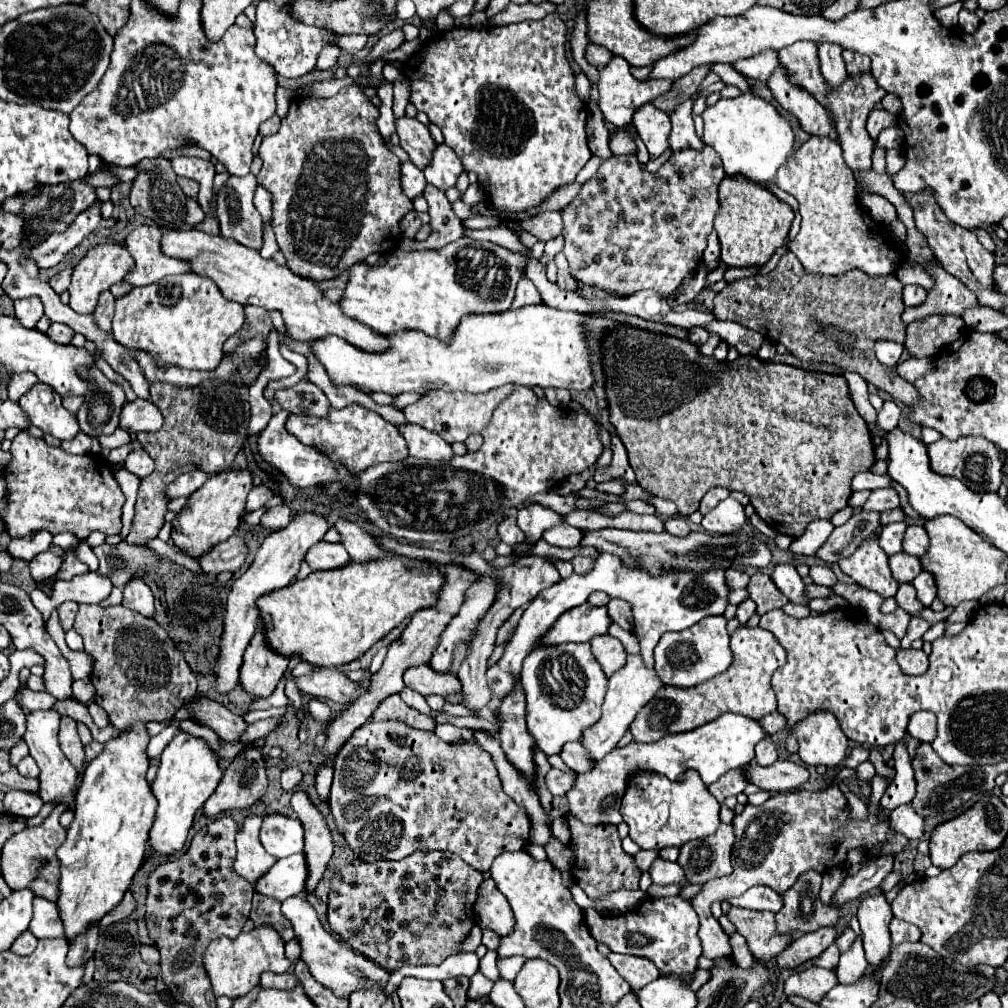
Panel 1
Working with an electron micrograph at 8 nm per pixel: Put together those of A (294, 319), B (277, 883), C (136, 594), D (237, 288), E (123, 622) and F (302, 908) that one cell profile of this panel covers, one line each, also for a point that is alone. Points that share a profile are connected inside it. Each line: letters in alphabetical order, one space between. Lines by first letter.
A D
B
C
E
F

